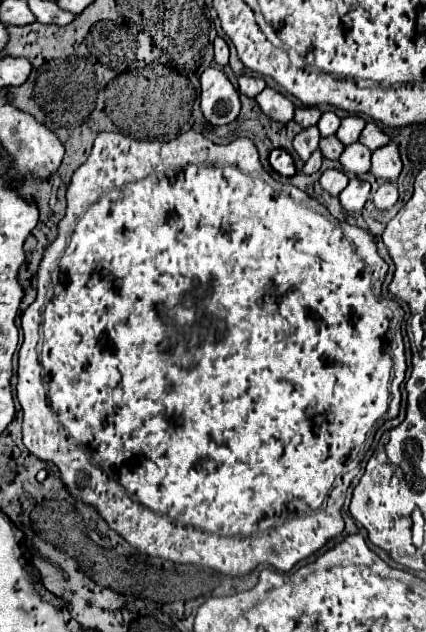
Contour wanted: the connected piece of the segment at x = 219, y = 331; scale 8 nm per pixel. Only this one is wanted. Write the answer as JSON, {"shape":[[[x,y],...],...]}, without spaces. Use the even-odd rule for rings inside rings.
{"shape":[[[186,131],[186,133],[178,135],[176,139],[164,141],[164,143],[162,143],[162,141],[152,141],[152,143],[150,143],[150,141],[136,141],[136,139],[126,137],[126,135],[120,135],[120,133],[100,133],[100,135],[96,137],[96,141],[94,141],[94,147],[92,147],[92,153],[90,153],[88,161],[86,161],[84,165],[80,165],[80,167],[74,171],[74,175],[72,175],[72,181],[70,181],[70,185],[68,185],[68,189],[66,189],[66,202],[66,215],[64,215],[64,218],[58,224],[58,234],[55,240],[45,250],[43,259],[39,265],[36,299],[34,299],[32,305],[28,305],[28,307],[22,311],[22,317],[20,317],[20,319],[22,319],[22,331],[24,331],[26,335],[24,335],[24,343],[22,343],[20,351],[18,351],[18,385],[16,385],[16,397],[18,397],[18,401],[20,401],[20,405],[22,405],[22,413],[24,413],[24,419],[22,419],[22,441],[24,441],[26,449],[28,449],[32,455],[36,455],[40,461],[44,461],[44,463],[54,463],[54,465],[58,467],[58,471],[60,471],[60,481],[62,481],[64,489],[66,489],[76,501],[82,501],[84,505],[94,507],[94,509],[98,511],[98,515],[108,523],[108,527],[110,527],[112,531],[116,531],[124,541],[128,541],[132,547],[136,547],[136,549],[138,549],[140,553],[144,553],[144,555],[168,559],[168,561],[172,561],[172,563],[182,563],[182,565],[208,567],[208,569],[212,569],[212,571],[216,571],[216,573],[222,573],[222,575],[228,575],[228,577],[232,577],[232,579],[242,579],[242,577],[246,577],[248,573],[252,573],[252,571],[254,571],[258,565],[262,565],[262,563],[268,563],[268,565],[272,565],[276,571],[282,571],[282,573],[290,571],[298,561],[302,561],[302,559],[314,555],[314,553],[316,553],[318,549],[322,549],[330,539],[334,539],[336,535],[342,533],[344,521],[342,521],[342,517],[340,517],[340,509],[342,509],[344,491],[346,491],[348,485],[342,483],[342,487],[334,487],[334,489],[332,489],[332,483],[336,481],[336,477],[340,477],[340,475],[346,471],[346,467],[348,467],[348,471],[354,469],[354,467],[358,467],[358,461],[356,461],[358,453],[356,453],[356,451],[360,451],[360,447],[364,445],[366,433],[374,427],[374,423],[376,423],[384,413],[386,413],[385,420],[395,418],[400,410],[400,385],[404,381],[407,369],[405,347],[401,334],[401,321],[402,317],[404,317],[404,311],[402,311],[402,307],[400,307],[396,301],[388,299],[388,307],[386,307],[384,301],[380,299],[382,284],[386,277],[386,271],[388,271],[388,265],[386,265],[384,259],[378,255],[374,237],[372,237],[368,231],[360,229],[360,227],[352,227],[352,225],[346,223],[346,221],[334,219],[334,217],[328,213],[328,209],[326,209],[324,205],[320,205],[316,199],[308,199],[308,195],[306,195],[304,191],[300,191],[298,187],[286,185],[286,183],[280,183],[280,181],[272,179],[272,175],[270,175],[268,171],[264,171],[264,167],[260,165],[256,145],[254,145],[250,139],[242,137],[242,139],[236,139],[236,141],[232,141],[232,143],[226,143],[226,145],[216,145],[216,143],[208,141],[206,137],[202,137],[202,133],[198,133],[198,131]],[[50,268],[58,268],[58,275],[54,273],[52,281]],[[49,285],[52,287],[52,297],[49,297],[47,293]],[[390,309],[392,309],[392,313],[396,313],[397,325],[392,330],[390,336],[393,338],[392,340],[396,342],[392,351],[392,357],[390,357],[390,341],[388,341],[388,337],[386,337],[388,331],[390,331]],[[392,363],[393,379],[389,386],[391,397],[389,410],[386,412],[386,409],[388,409],[388,379],[390,379]],[[68,435],[70,435],[82,449],[80,449]]]}

